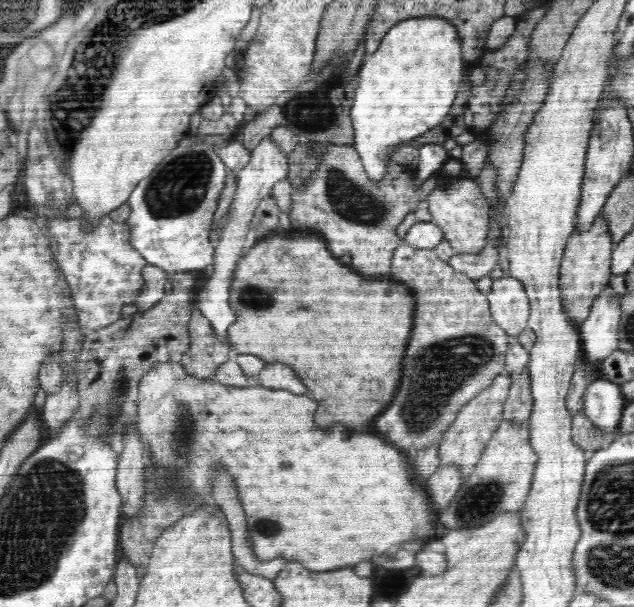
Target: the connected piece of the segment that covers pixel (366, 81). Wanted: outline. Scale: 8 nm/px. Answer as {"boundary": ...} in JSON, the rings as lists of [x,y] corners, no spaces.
{"boundary":[[[440,16],[411,17],[399,21],[386,32],[378,50],[363,59],[351,108],[353,146],[373,183],[379,184],[384,177],[388,177],[389,155],[400,144],[410,143],[446,119],[463,85],[465,74],[460,36],[456,28]]]}

